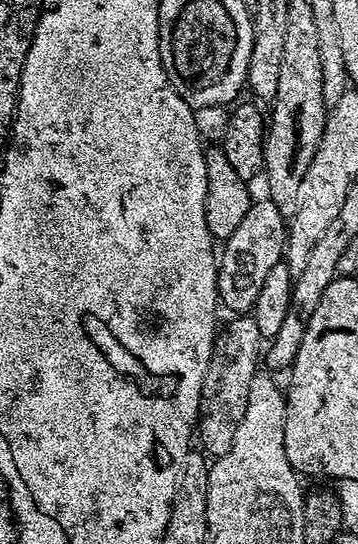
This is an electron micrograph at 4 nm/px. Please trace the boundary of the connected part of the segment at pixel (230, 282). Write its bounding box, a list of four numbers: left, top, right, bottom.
[217,196,288,316]

